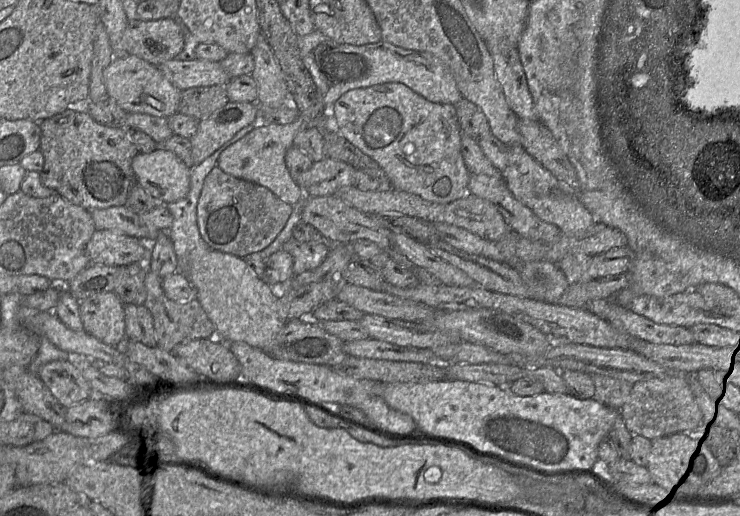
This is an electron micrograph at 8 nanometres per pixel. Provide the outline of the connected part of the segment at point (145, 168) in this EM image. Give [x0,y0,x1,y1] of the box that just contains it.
[132,148,191,204]

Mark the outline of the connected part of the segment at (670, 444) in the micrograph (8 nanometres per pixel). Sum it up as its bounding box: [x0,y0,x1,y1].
[646,432,694,491]

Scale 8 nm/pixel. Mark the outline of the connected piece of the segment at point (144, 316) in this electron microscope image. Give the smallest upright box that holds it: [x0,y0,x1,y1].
[124,305,157,347]

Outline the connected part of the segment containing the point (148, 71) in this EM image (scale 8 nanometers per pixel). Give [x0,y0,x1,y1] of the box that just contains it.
[103,55,180,117]

